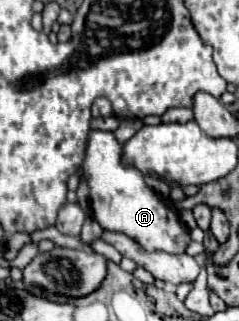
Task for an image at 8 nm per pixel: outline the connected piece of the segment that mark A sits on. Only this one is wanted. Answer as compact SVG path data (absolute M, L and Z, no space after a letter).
M89 132L83 158L83 176L91 190L89 196L93 218L101 224L101 228L127 234L147 252L183 254L187 250L191 236L189 230L179 222L179 214L163 200L159 200L159 196L151 188L147 188L143 174L137 168L121 164L121 146L111 132Z

